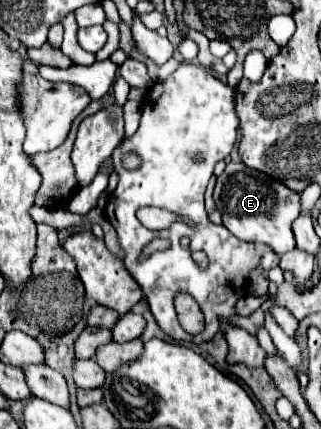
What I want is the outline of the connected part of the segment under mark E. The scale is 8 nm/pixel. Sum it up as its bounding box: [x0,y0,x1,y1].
[215,162,301,256]

